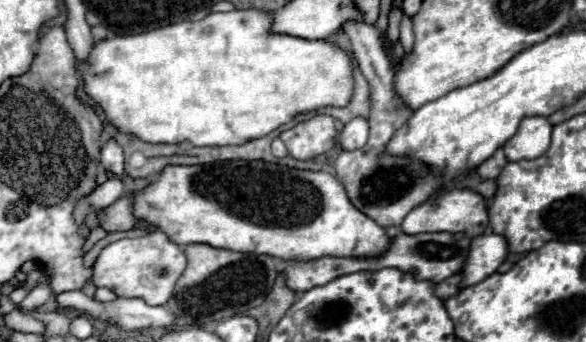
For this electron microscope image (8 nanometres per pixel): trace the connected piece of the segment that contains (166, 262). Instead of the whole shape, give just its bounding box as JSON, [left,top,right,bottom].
[92,230,186,306]

